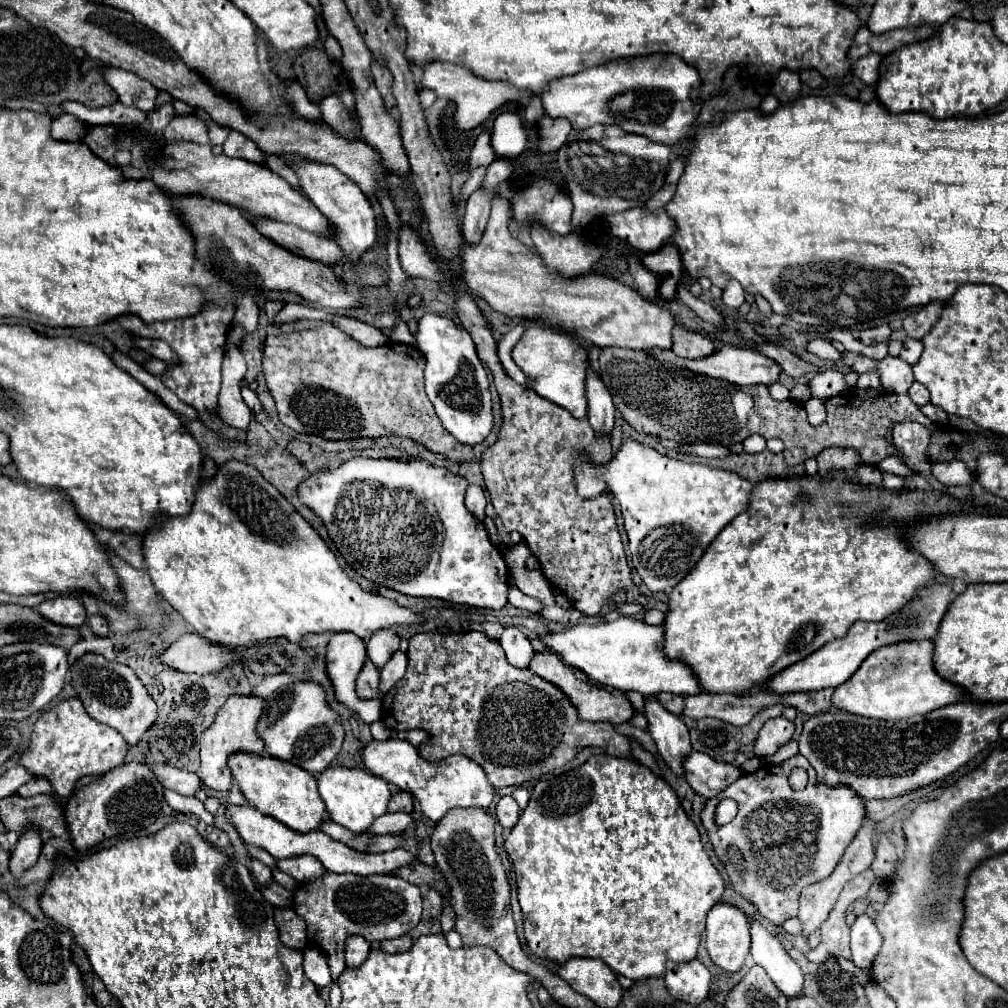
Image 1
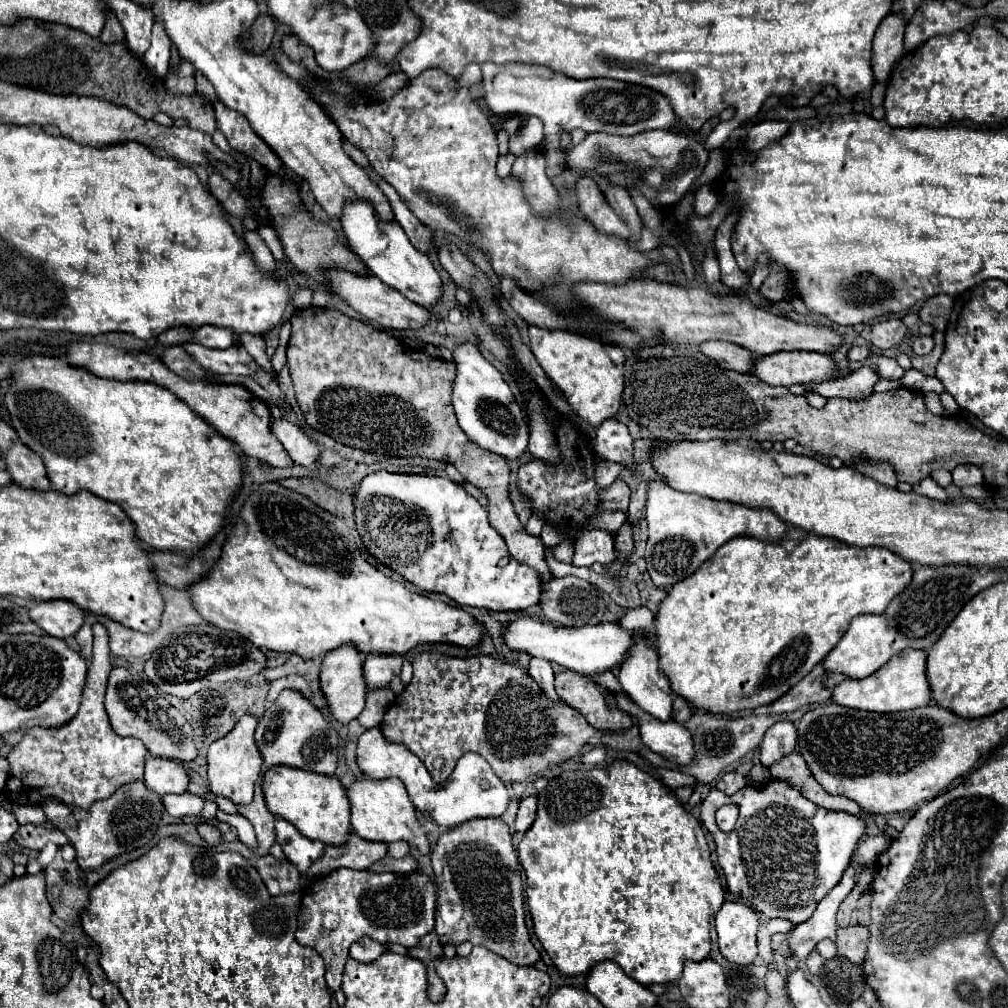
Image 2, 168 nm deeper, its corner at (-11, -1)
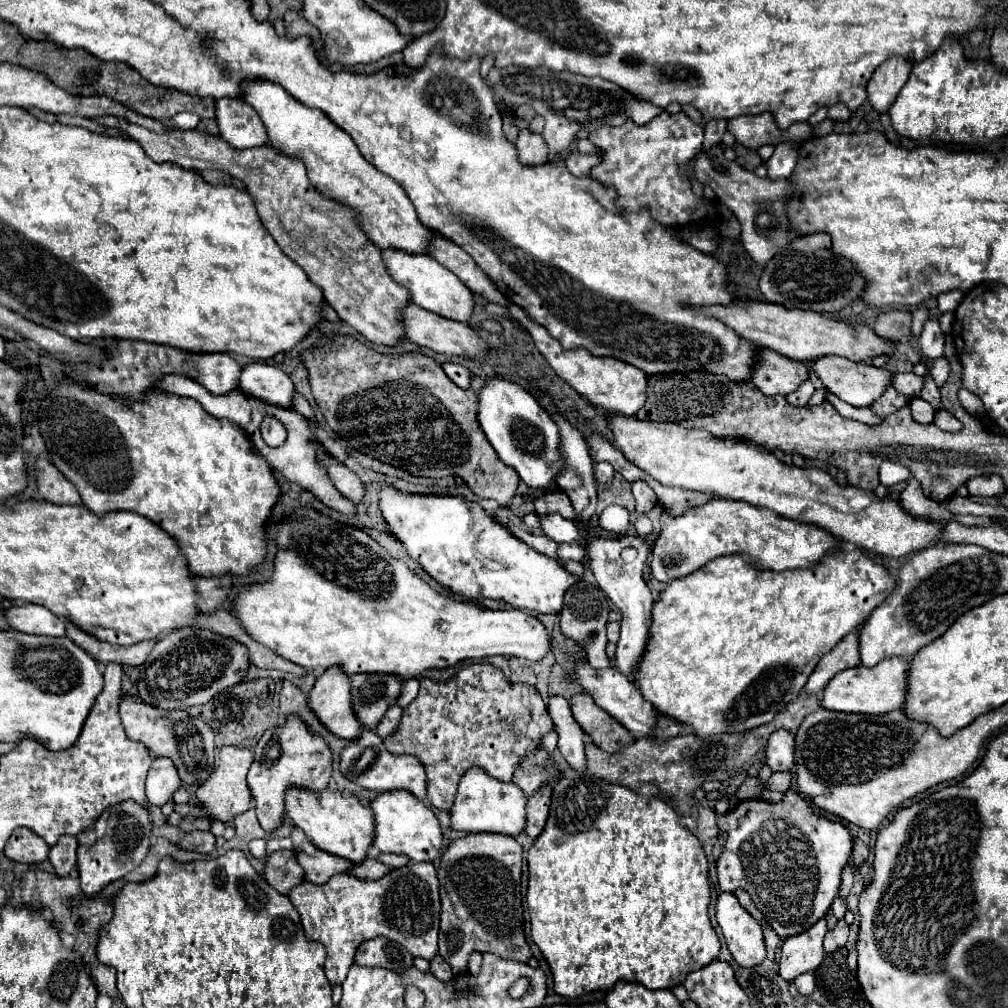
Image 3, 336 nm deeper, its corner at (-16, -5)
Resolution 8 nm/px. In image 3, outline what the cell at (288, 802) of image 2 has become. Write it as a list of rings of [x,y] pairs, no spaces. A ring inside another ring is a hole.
[[[288,789],[286,791],[286,817],[300,827],[306,837],[322,851],[344,857],[352,863],[362,863],[372,845],[374,815],[370,807],[364,807],[358,797],[344,797],[340,791],[306,791],[306,789]]]

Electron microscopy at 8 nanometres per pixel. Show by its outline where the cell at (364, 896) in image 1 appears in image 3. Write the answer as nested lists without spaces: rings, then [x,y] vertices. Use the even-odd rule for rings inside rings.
[[[428,861],[408,863],[376,881],[360,881],[348,873],[334,875],[324,885],[302,881],[288,897],[300,913],[306,937],[326,947],[324,969],[332,985],[340,985],[346,979],[354,963],[356,947],[364,939],[374,939],[376,935],[404,945],[414,957],[426,961],[438,955],[440,897],[436,869]]]

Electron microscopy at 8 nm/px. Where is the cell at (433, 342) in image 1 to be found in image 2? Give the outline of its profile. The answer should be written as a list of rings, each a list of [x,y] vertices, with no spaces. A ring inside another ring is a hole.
[[[463,341],[453,349],[455,379],[451,387],[451,401],[457,421],[465,435],[479,447],[503,455],[521,457],[529,441],[529,423],[525,421],[523,409],[519,409],[511,387],[505,383],[503,375],[483,357],[477,343]]]

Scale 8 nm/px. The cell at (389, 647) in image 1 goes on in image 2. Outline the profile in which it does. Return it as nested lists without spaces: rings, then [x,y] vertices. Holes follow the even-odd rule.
[[[365,655],[363,673],[369,689],[387,687],[389,681],[401,673],[399,655]]]

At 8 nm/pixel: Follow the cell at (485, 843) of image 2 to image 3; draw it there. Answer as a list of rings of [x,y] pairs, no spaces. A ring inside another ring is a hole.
[[[470,833],[462,839],[454,839],[444,851],[438,867],[440,881],[440,955],[450,963],[454,975],[464,975],[468,969],[468,959],[474,951],[496,953],[504,959],[528,961],[532,957],[530,947],[524,937],[522,919],[522,897],[520,897],[520,875],[522,875],[522,847],[514,837],[494,835],[494,833]]]

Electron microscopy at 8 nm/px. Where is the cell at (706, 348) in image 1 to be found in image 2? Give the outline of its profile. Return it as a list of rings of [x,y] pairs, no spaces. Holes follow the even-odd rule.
[[[707,341],[699,345],[699,351],[719,363],[721,367],[727,367],[737,373],[749,373],[751,363],[753,363],[753,353],[727,341]]]

